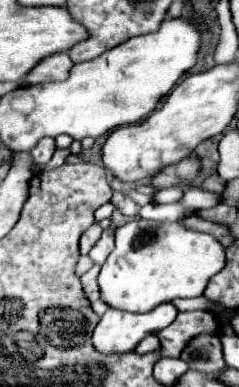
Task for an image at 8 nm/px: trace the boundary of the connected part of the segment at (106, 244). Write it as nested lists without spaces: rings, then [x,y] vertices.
[[[114,223],[108,229],[102,231],[102,239],[90,251],[90,257],[92,257],[94,263],[102,265],[106,261],[106,257],[112,253],[112,249],[114,249],[114,231],[116,231]]]

